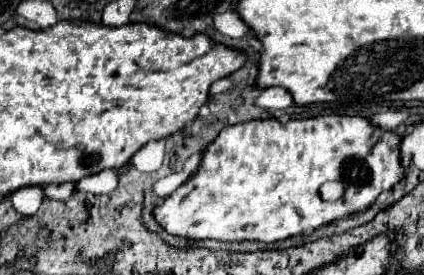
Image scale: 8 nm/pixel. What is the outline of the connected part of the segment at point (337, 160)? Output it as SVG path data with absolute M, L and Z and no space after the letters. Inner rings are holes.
M321 115L321 117L311 117L311 119L289 119L287 123L281 123L279 119L255 119L255 121L247 121L247 123L239 123L239 125L231 125L225 127L219 137L205 149L205 157L201 161L199 171L185 183L181 185L175 193L171 193L169 197L163 199L161 205L155 207L155 219L171 233L171 235L181 235L181 237L189 237L189 239L217 239L217 241L263 241L263 243L273 243L273 241L281 241L287 237L293 237L297 233L303 231L315 231L327 223L331 223L333 219L343 219L355 213L365 211L367 207L371 207L377 197L385 191L391 191L399 181L405 179L405 167L401 165L401 145L403 135L397 131L387 131L381 127L375 127L369 119L365 117L349 117L349 115ZM325 181L343 181L347 185L345 195L337 201L323 201L319 195L319 187Z

